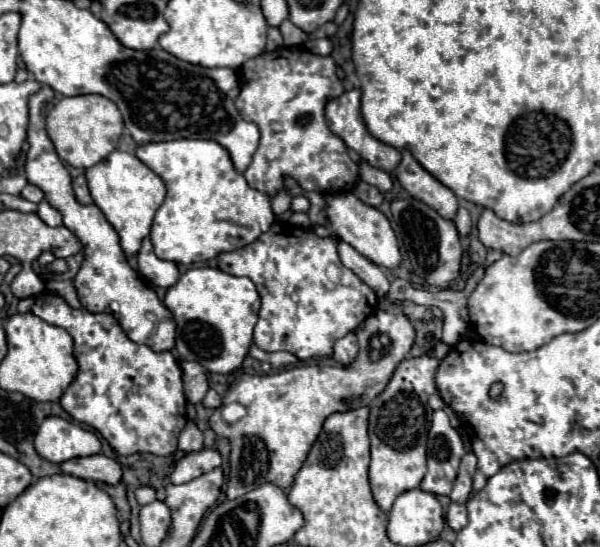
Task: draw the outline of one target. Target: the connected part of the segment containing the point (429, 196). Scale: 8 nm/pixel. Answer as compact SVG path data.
M402 149L402 159L396 167L396 177L412 197L424 201L442 217L454 219L458 209L456 195L440 181L436 181L428 171L424 171L424 167L406 149Z

